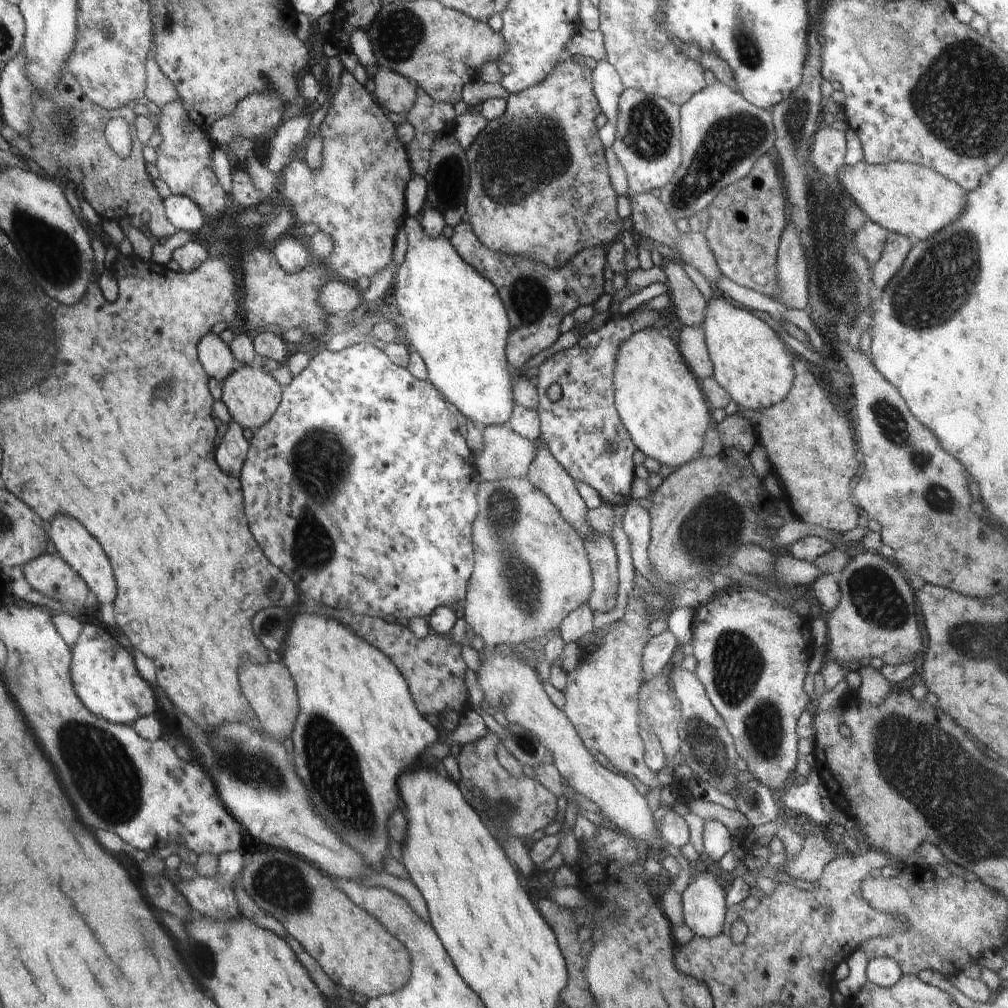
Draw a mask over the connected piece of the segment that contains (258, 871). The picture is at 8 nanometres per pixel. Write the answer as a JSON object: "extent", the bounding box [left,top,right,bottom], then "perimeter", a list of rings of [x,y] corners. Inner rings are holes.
{"extent":[237,850,410,998],"perimeter":[[[284,850],[258,852],[250,862],[246,860],[237,881],[262,910],[274,916],[290,936],[304,946],[330,980],[340,984],[344,990],[372,998],[382,996],[384,992],[394,992],[408,982],[410,954],[402,942],[384,930],[376,918],[352,904],[350,898],[338,890],[334,880],[320,874],[320,870],[310,866],[306,860]]]}

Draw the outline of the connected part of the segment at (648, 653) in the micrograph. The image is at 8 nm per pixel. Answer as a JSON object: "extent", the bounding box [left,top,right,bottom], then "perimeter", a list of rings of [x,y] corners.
{"extent":[641,630,678,684],"perimeter":[[[670,630],[650,637],[641,658],[643,684],[671,665],[670,658],[678,645],[677,638]]]}

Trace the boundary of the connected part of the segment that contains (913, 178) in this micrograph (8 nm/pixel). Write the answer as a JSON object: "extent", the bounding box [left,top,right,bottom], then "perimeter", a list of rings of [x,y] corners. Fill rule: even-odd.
{"extent":[840,160,966,243],"perimeter":[[[862,160],[851,165],[844,164],[841,168],[840,184],[870,221],[883,226],[890,233],[907,236],[912,243],[926,240],[931,234],[944,229],[949,222],[958,218],[964,209],[966,192],[955,182],[944,178],[935,170],[908,161],[890,161],[886,164],[873,165]]]}

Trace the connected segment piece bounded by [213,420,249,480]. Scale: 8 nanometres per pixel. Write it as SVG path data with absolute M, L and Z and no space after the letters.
M231 420L226 433L218 440L213 454L222 472L238 477L238 480L249 449L249 442L242 435L242 431L243 428Z

